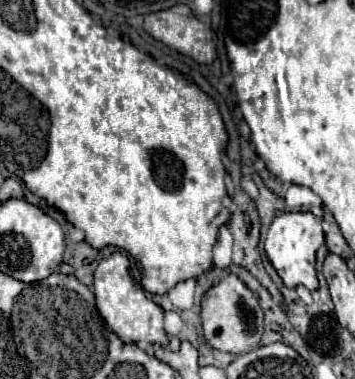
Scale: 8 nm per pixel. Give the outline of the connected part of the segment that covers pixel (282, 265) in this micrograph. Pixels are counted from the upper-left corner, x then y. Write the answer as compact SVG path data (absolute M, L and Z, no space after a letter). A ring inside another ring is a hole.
M282 212L278 218L274 218L264 248L270 264L282 278L284 286L296 288L298 284L304 284L308 290L316 290L318 278L316 278L314 258L322 242L324 242L324 232L320 218L316 218L312 212Z

